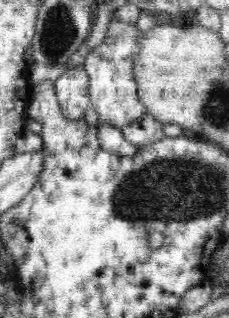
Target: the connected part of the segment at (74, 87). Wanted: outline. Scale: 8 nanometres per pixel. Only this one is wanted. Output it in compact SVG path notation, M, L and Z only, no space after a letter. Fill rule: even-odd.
M81 65L67 69L59 76L54 87L63 117L73 121L84 118L87 110L92 108L88 86L89 78Z

